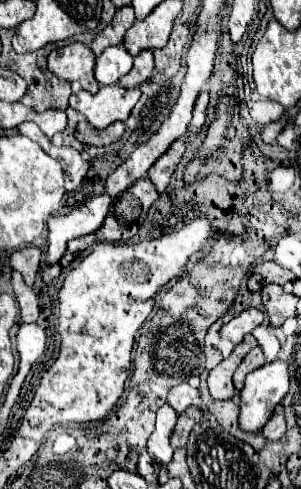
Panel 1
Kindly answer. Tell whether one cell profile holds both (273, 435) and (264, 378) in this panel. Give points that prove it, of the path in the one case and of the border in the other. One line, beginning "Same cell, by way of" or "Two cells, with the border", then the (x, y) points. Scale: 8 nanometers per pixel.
Two cells, with the border (261, 430), (269, 422), (271, 415), (274, 415), (275, 407), (278, 407), (280, 404), (282, 404)

